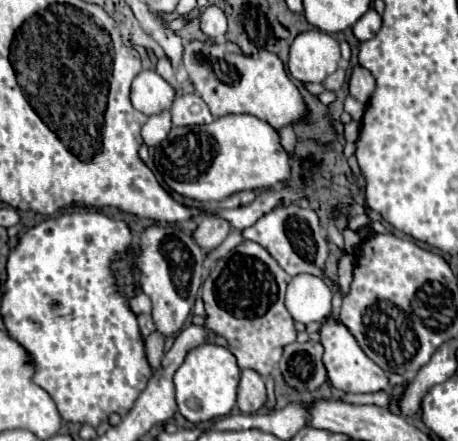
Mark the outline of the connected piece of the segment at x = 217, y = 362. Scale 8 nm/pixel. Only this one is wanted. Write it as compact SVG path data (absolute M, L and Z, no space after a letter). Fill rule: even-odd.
M202 343L186 355L184 363L174 373L178 411L190 423L204 423L224 417L232 411L236 403L238 381L240 381L240 367L230 349L216 343Z

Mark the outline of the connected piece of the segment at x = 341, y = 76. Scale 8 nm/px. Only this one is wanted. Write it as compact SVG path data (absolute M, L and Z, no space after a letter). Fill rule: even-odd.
M338 69L338 71L334 71L332 75L328 75L328 77L324 79L324 83L322 83L322 87L324 87L326 91L338 91L338 89L342 87L342 83L344 83L344 79L346 79L346 73L344 73L342 69Z

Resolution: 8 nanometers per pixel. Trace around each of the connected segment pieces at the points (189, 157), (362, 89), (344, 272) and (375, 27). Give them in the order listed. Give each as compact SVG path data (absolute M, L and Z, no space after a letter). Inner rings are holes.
M224 115L208 125L194 125L184 129L172 127L168 137L156 147L154 161L156 161L156 169L162 173L164 183L170 189L174 189L184 197L206 201L206 203L222 201L238 191L266 189L292 177L290 153L280 145L280 133L274 127L270 127L266 121L252 115Z
M356 65L352 69L352 75L350 75L350 95L354 99L358 99L360 103L366 103L368 97L372 95L374 87L376 87L376 83L374 83L372 73L368 69Z
M344 253L338 261L338 283L342 289L342 295L348 293L348 285L352 281L352 255Z
M370 7L370 9L354 23L352 31L354 31L354 35L356 35L358 41L368 41L368 39L372 39L372 37L380 31L380 27L382 27L382 17L376 13L374 7Z

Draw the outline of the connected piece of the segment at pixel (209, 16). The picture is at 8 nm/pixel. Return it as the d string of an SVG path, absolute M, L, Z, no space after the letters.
M208 5L200 17L202 31L208 35L210 41L220 41L226 33L226 15L220 7Z

